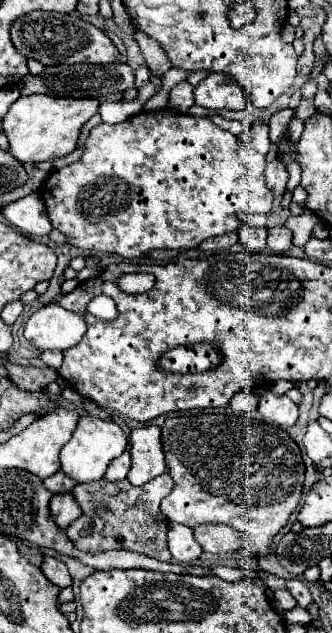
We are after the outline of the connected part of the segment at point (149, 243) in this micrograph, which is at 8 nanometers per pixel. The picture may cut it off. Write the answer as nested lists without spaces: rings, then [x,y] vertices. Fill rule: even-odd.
[[[156,110],[156,112],[140,112],[126,122],[120,124],[100,124],[90,130],[86,138],[86,150],[82,158],[70,166],[64,166],[56,172],[52,172],[40,186],[40,196],[46,204],[48,218],[52,222],[52,228],[60,230],[68,244],[84,250],[100,250],[100,252],[110,252],[110,254],[120,254],[122,258],[142,258],[148,250],[158,250],[158,248],[168,248],[168,250],[192,250],[198,248],[200,242],[212,236],[222,236],[228,232],[238,232],[240,226],[244,224],[246,214],[268,214],[272,208],[274,194],[268,190],[266,180],[264,180],[264,168],[266,168],[266,158],[258,154],[256,150],[248,146],[240,146],[240,140],[222,130],[220,126],[212,124],[208,118],[198,118],[190,114],[178,114],[172,110]]]

